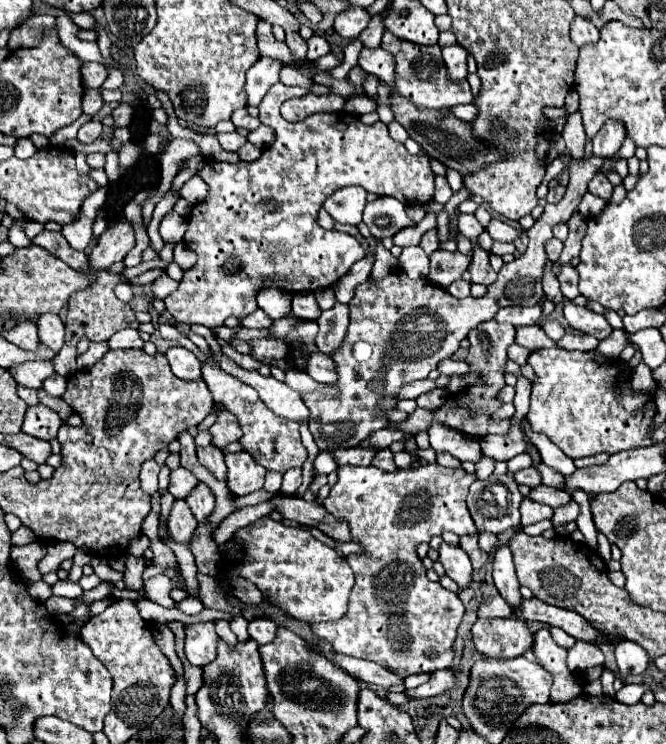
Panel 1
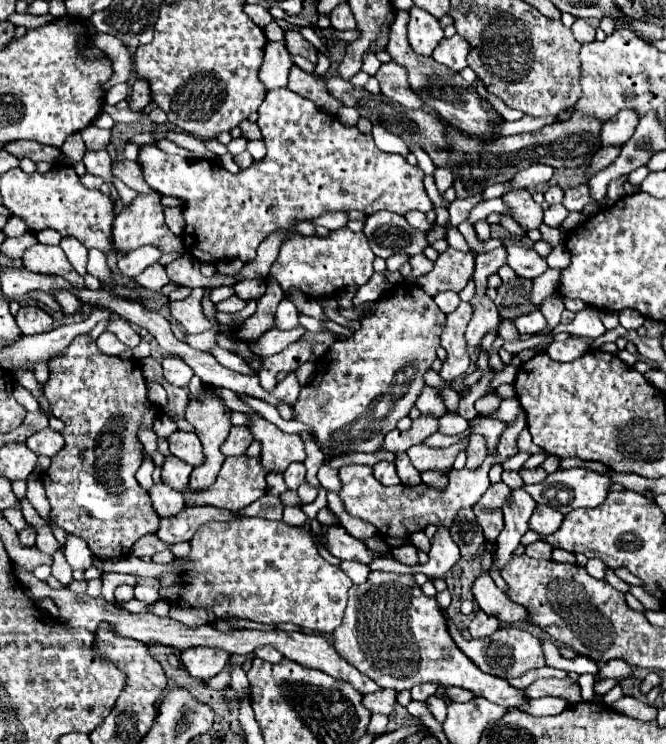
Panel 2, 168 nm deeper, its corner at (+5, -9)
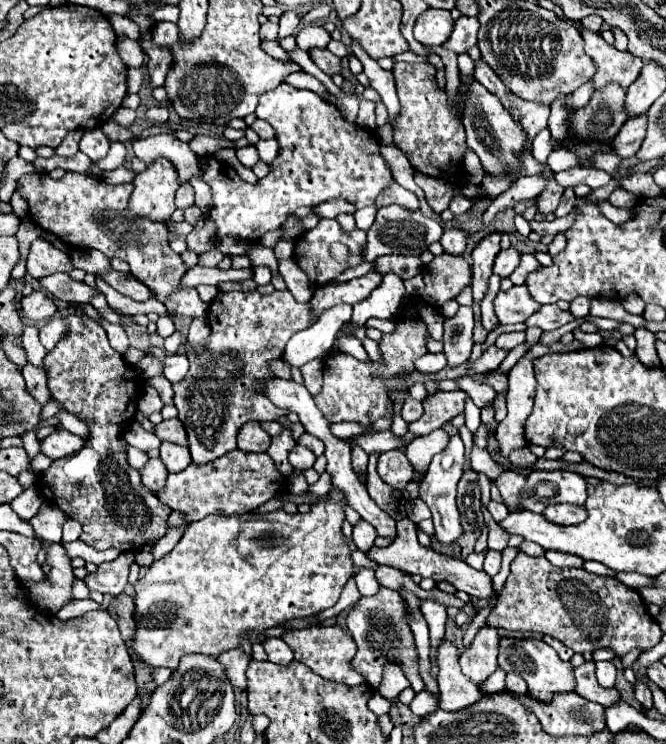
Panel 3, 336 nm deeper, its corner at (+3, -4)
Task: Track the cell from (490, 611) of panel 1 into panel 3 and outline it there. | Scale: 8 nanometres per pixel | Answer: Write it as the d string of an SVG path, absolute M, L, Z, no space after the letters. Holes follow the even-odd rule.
M484 627L476 635L476 641L472 641L472 647L460 657L462 673L478 687L498 669L498 641L498 631Z

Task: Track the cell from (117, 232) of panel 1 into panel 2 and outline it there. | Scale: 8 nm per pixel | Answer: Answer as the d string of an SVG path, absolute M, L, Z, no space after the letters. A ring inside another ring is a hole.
M150 192L150 194L138 194L132 204L128 208L124 208L114 224L112 224L112 242L114 242L114 248L120 252L120 254L128 254L140 246L156 246L162 250L162 254L170 254L170 252L176 252L180 254L184 248L182 248L182 240L178 236L174 236L168 226L164 224L164 214L162 214L162 206L160 206L160 194L158 192Z

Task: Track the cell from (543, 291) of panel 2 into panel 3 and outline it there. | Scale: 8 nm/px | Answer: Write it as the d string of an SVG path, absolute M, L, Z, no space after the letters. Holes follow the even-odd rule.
M524 285L512 287L510 291L500 291L494 299L494 311L500 323L522 323L526 321L540 305L530 299Z

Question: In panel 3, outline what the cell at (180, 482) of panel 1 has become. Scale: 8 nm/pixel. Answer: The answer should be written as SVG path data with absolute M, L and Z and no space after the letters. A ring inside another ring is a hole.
M164 441L160 445L160 459L164 461L164 465L170 473L182 471L184 467L188 467L188 463L192 463L192 459L188 455L188 447L178 445L178 443L170 443L170 441Z

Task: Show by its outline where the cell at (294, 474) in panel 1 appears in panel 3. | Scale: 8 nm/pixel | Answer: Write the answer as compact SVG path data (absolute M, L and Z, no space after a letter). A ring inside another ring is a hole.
M294 445L294 449L290 451L290 463L292 463L292 467L296 469L296 471L304 471L304 469L310 469L312 465L314 465L314 461L316 461L316 455L308 449L308 447L304 447L304 445Z

